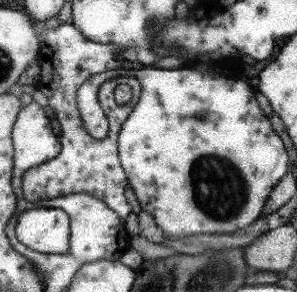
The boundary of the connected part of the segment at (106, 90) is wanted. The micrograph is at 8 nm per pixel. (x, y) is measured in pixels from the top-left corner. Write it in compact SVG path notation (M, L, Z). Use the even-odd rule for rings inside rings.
M63 23L55 29L42 31L42 53L37 58L41 67L41 75L36 89L48 98L49 106L55 112L55 119L60 122L63 151L51 161L35 166L23 175L23 194L32 202L40 202L58 198L72 193L88 192L103 200L112 211L115 211L126 222L132 213L132 206L125 197L124 187L128 185L127 172L119 158L119 135L130 113L139 103L140 85L130 76L114 76L111 81L104 82L99 88L99 105L109 122L109 132L105 139L95 140L86 128L86 122L79 112L78 89L95 74L126 67L121 65L118 57L122 55L122 47L114 43L96 43L89 40L74 23ZM125 83L134 91L134 97L126 105L117 105L114 91L117 85Z

